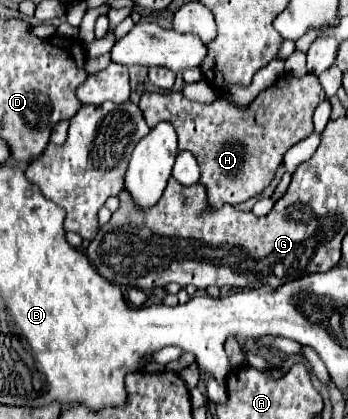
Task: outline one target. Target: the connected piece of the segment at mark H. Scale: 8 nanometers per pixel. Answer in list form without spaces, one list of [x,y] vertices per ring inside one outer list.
[[[283,74],[275,86],[263,90],[247,110],[231,106],[227,98],[219,96],[211,104],[187,100],[181,92],[145,92],[139,108],[149,126],[167,120],[175,126],[179,150],[195,154],[201,168],[201,184],[207,188],[209,204],[221,208],[223,204],[241,204],[261,194],[275,170],[283,162],[285,152],[313,132],[313,110],[325,100],[323,86],[317,76],[305,74],[301,78]]]

